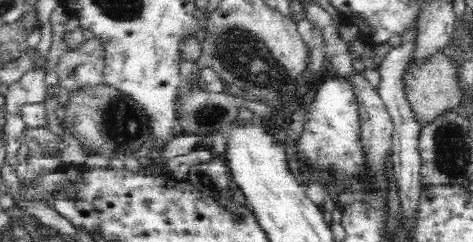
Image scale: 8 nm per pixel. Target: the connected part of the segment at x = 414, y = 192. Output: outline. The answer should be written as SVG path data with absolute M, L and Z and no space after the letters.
M416 22L410 31L406 31L406 35L402 35L401 44L398 47L391 48L378 67L380 74L378 91L393 121L391 158L394 161L394 177L396 178L397 192L399 194L401 208L403 209L404 226L411 226L414 223L422 185L420 176L422 157L419 149L419 131L421 130L421 125L416 120L416 116L414 116L414 110L412 110L412 106L408 102L403 84L405 67L408 65L415 49L415 25Z

